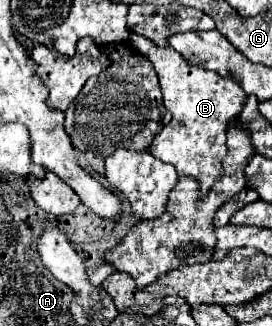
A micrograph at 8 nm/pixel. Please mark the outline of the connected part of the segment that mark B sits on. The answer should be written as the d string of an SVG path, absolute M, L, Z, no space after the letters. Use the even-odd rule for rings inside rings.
M131 33L129 41L153 63L163 89L163 105L173 115L169 125L155 135L149 153L159 161L173 165L179 177L193 177L199 183L199 195L207 195L211 185L223 177L221 161L227 155L225 133L231 117L235 117L245 103L243 89L219 73L189 65L171 47L159 47L153 41L147 41L147 37L139 37L139 33Z

